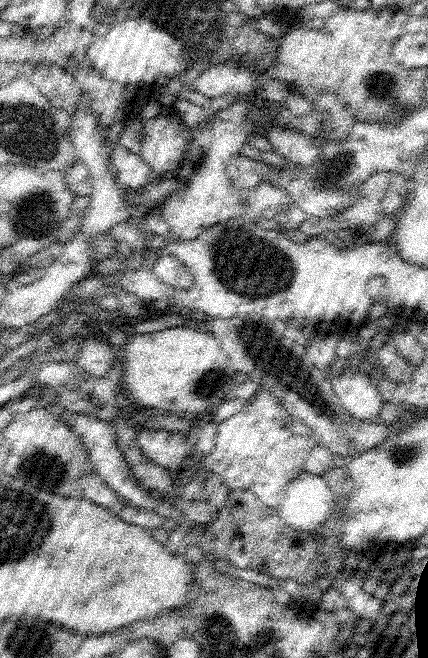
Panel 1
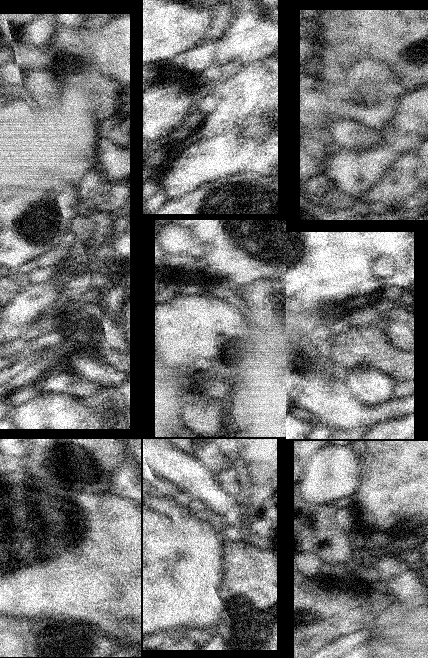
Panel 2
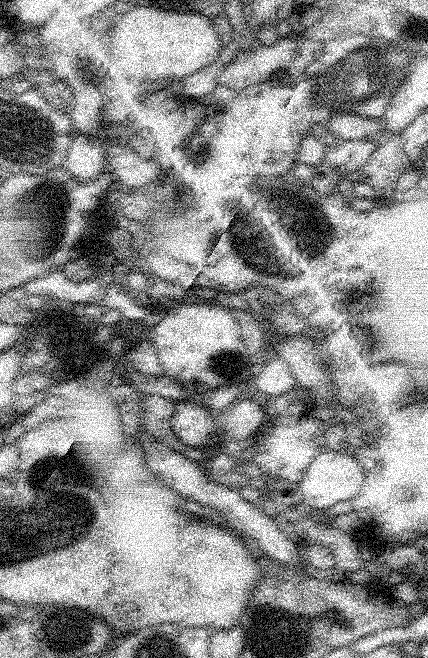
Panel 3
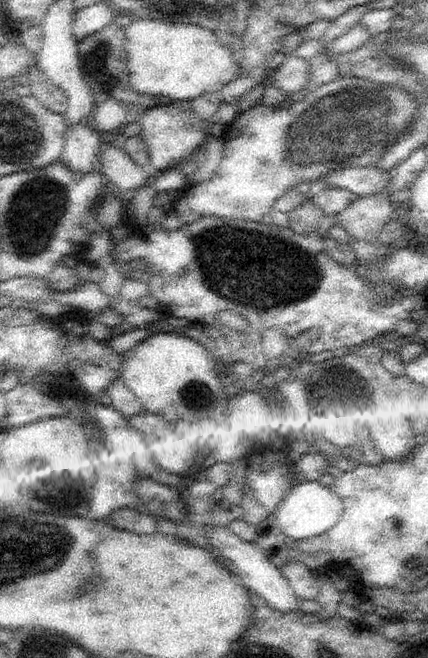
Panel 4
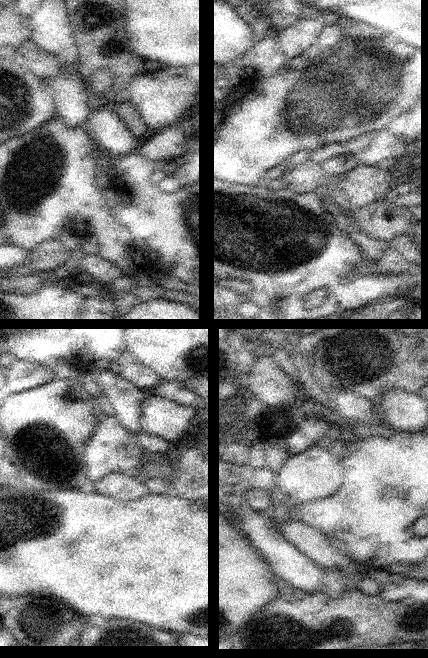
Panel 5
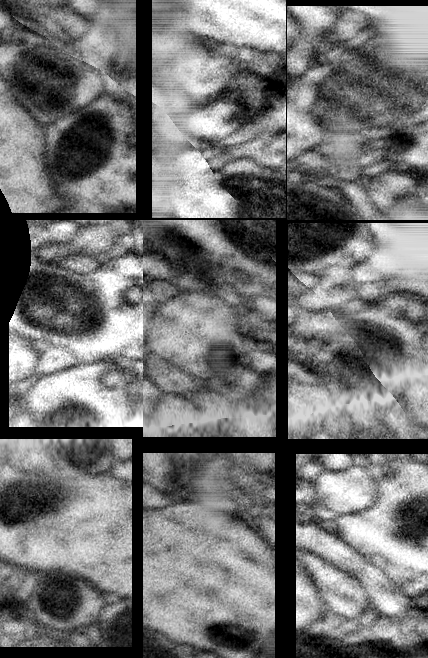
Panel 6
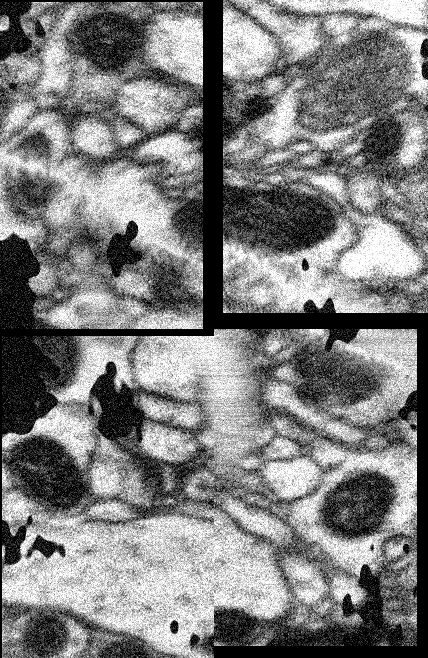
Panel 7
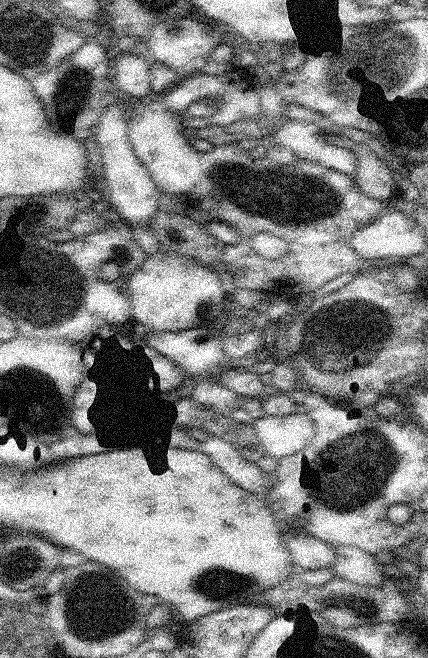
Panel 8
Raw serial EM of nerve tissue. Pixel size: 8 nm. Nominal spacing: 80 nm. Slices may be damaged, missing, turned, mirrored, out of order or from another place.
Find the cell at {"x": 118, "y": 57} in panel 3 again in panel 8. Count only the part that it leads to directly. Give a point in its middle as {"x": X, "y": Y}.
{"x": 263, "y": 5}

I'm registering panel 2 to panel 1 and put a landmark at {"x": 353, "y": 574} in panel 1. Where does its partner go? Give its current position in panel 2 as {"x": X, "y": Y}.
{"x": 385, "y": 543}

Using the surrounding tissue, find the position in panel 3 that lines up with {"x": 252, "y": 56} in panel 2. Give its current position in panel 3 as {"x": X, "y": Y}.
{"x": 246, "y": 83}

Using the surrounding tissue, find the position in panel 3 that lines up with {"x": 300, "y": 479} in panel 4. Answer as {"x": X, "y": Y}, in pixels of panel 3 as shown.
{"x": 317, "y": 449}

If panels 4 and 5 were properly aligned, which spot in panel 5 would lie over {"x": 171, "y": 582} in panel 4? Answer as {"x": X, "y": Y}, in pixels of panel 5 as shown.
{"x": 169, "y": 547}

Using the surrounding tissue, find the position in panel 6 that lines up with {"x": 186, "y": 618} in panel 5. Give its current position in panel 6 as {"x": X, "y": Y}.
{"x": 209, "y": 631}

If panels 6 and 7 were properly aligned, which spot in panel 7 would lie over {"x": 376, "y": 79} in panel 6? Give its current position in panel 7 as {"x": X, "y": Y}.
{"x": 355, "y": 74}

